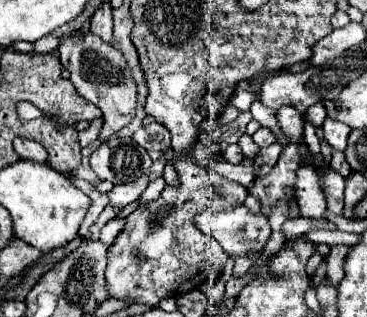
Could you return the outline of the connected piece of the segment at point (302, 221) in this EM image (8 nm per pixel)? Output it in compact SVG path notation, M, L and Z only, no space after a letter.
M299 216L299 220L287 220L283 226L283 232L289 238L291 238L291 232L297 232L297 236L301 236L301 234L307 234L309 230L311 230L311 222L301 216Z

